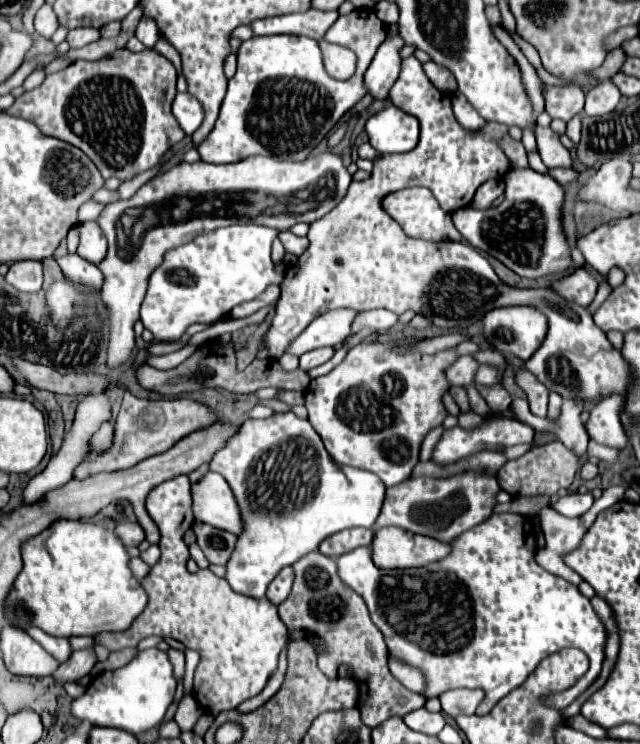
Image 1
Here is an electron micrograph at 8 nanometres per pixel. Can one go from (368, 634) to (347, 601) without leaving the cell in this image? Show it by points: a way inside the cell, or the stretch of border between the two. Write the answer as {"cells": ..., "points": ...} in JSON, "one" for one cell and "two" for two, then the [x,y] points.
{"cells":"one","points":[[362,617]]}

